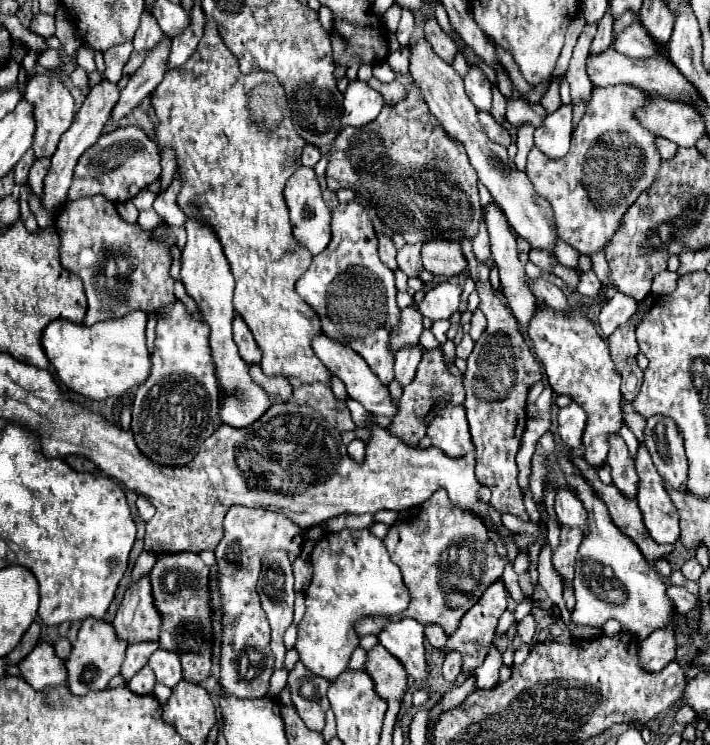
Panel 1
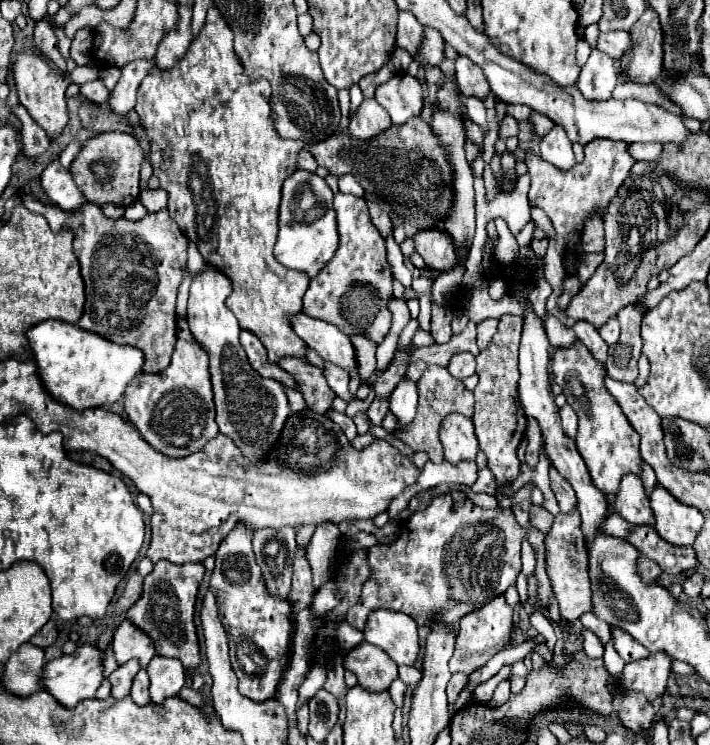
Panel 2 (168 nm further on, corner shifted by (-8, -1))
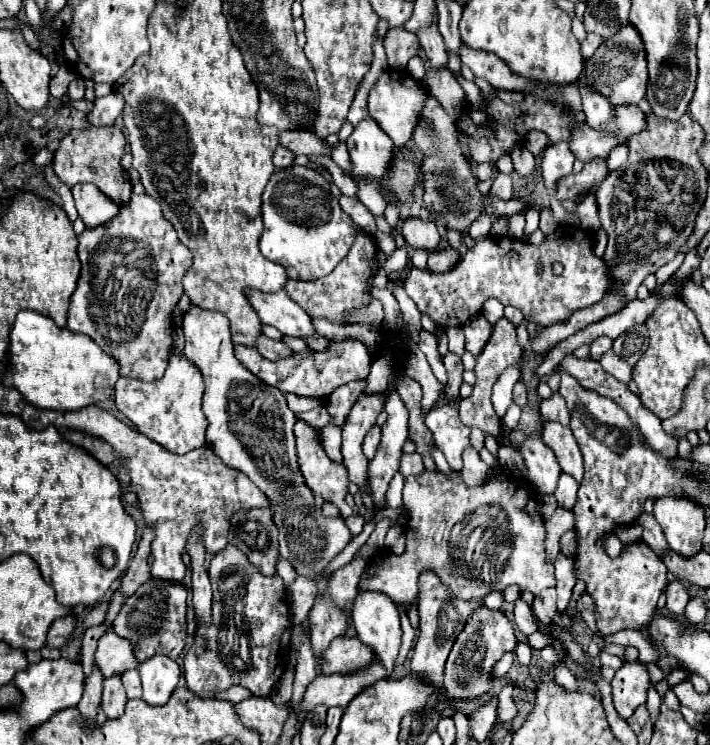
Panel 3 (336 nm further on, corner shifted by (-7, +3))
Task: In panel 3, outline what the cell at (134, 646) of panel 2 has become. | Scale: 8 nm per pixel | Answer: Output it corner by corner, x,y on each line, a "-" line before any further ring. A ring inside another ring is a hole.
108,630
98,640
98,650
96,650
94,662
102,668
104,678
138,666
138,658
134,654
132,642
126,638
120,638
114,630

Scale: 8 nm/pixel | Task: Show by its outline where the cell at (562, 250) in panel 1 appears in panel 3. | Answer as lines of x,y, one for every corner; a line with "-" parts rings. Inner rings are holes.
428,98
422,120
416,128
416,136
412,136
412,146
418,148
424,156
424,204
432,204
436,210
436,220
446,224
446,228
452,230
464,230
470,226
478,214
480,206
484,206
486,212
498,212
498,216
510,216
520,210
532,208
532,202
526,198
516,198
516,200
500,200
500,198
488,198
486,204
482,204
482,194
476,188
476,172
472,164
464,158
464,152
456,140
456,126
454,120
442,110
442,106
436,102
436,98
-
488,206
492,208
488,210

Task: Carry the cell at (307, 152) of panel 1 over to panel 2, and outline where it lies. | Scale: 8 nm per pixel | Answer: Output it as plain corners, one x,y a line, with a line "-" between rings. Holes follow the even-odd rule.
303,148
303,150
297,154
297,168
303,168
303,170
309,170
309,172
315,172
317,162
315,162
315,158
311,156
311,152
307,152
307,148

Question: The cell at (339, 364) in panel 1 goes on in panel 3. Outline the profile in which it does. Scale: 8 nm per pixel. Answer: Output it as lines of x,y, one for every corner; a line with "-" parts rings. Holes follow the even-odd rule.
248,290
248,300
252,302
252,306
256,306
260,320
278,328
282,334
296,338
318,336
312,318
296,302
292,302
292,298
284,290
276,294

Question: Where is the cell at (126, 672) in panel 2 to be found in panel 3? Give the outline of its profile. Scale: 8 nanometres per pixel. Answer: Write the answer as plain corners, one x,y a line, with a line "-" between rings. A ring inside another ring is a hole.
114,674
112,678
104,680
104,692
102,692
102,708
108,718
118,718
124,714
126,706
126,690
122,686
122,674

